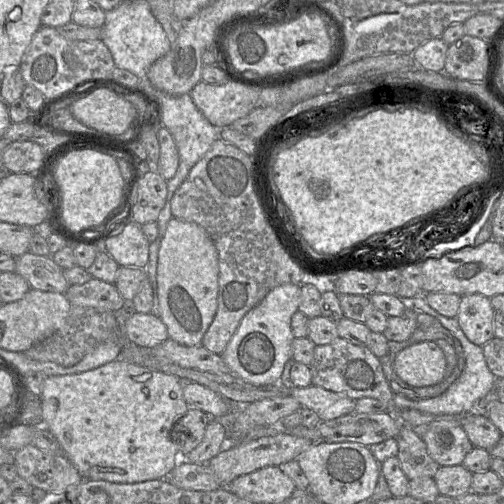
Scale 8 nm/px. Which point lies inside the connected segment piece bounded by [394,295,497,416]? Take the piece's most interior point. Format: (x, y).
(475, 385)

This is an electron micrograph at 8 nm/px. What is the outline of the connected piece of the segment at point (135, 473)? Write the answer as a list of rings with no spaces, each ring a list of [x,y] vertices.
[[[124,359],[82,373],[46,377],[40,396],[43,426],[56,437],[62,454],[83,480],[139,483],[167,479],[182,456],[181,446],[173,440],[173,431],[174,435],[178,432],[180,420],[190,409],[183,396],[184,383],[190,382]]]

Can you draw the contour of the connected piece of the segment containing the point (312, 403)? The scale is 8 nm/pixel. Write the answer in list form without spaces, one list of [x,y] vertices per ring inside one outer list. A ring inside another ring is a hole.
[[[314,385],[306,388],[292,387],[290,396],[294,397],[302,408],[313,410],[322,421],[351,414],[356,405],[354,399]]]

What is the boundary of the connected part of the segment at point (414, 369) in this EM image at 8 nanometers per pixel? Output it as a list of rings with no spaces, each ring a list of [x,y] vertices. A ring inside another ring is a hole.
[[[419,342],[404,348],[397,354],[394,370],[411,386],[432,386],[438,384],[445,376],[445,355],[435,342]]]

